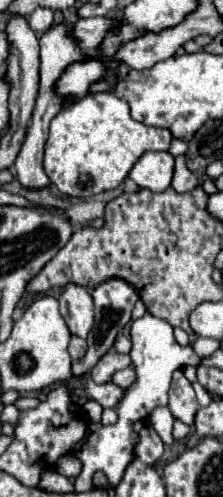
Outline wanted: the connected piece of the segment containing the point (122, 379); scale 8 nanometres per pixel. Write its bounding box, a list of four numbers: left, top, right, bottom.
[112,367,136,389]

